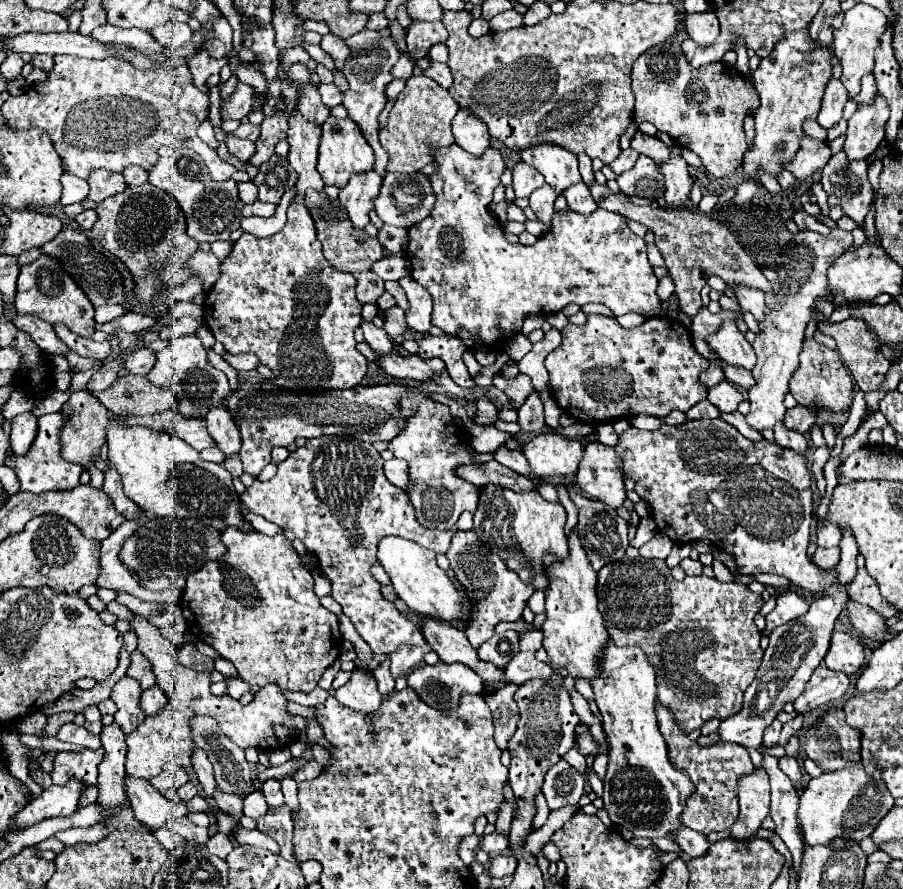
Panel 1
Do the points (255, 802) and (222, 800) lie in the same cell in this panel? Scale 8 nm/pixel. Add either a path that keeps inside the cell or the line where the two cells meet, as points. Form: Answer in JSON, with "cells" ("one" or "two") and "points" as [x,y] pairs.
{"cells":"two","points":[[244,815],[243,804],[245,798],[248,796],[248,793]]}

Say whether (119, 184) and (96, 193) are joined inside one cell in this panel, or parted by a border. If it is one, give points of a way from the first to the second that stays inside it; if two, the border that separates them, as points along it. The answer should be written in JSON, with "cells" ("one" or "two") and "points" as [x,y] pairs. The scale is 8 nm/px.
{"cells":"one","points":[[107,190]]}

